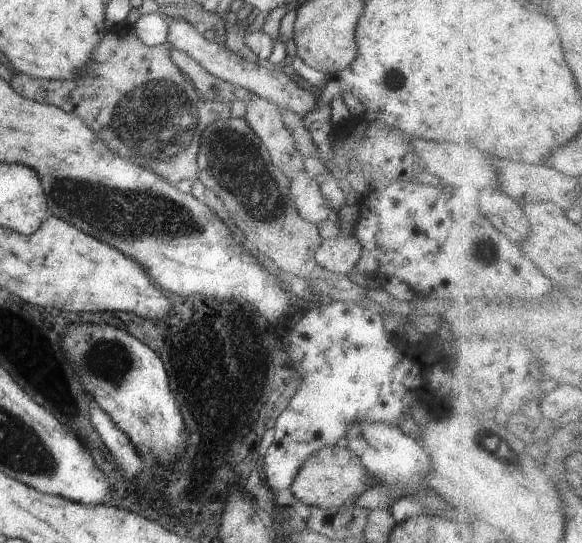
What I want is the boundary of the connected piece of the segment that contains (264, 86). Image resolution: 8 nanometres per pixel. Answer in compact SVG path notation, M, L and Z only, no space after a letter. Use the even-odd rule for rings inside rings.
M169 17L169 30L167 32L169 32L167 42L171 44L172 48L177 48L177 50L185 52L187 56L191 56L201 68L208 70L208 74L212 74L215 78L224 80L234 87L242 86L249 92L259 96L259 98L272 102L281 110L291 110L291 112L295 112L299 117L302 117L307 112L313 112L315 106L319 104L319 97L317 97L314 90L299 86L293 78L289 78L287 73L276 71L267 63L255 64L255 62L237 56L229 47L223 48L223 46L215 44L212 40L207 40L203 36L203 31L200 28L196 29L187 20Z

